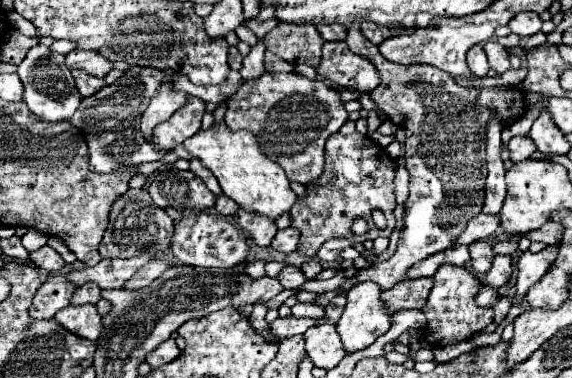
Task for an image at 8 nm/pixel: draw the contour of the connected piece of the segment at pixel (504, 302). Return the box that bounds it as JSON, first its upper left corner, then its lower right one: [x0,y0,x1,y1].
[493,297,511,323]

